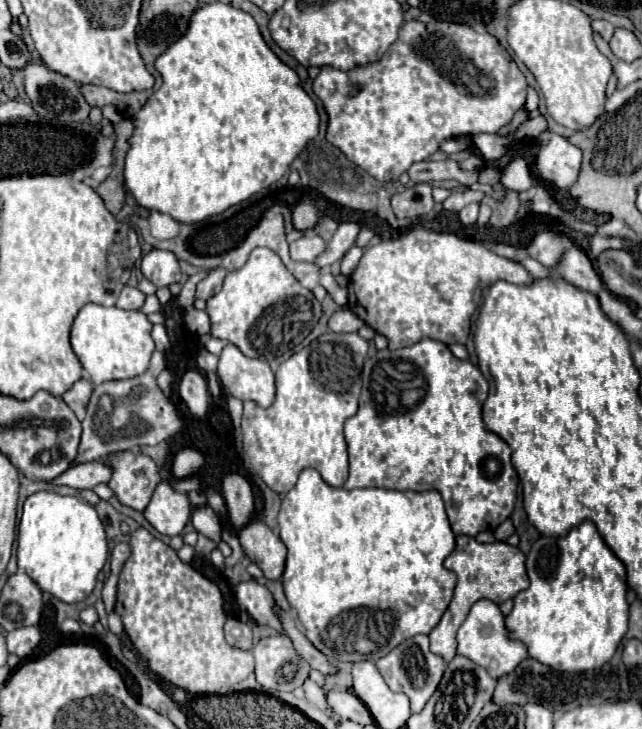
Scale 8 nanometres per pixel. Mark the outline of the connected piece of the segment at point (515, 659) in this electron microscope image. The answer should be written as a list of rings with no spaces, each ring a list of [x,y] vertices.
[[[480,599],[472,605],[468,617],[458,629],[456,641],[458,641],[458,655],[464,655],[476,665],[484,667],[488,675],[492,675],[494,679],[500,679],[500,675],[512,673],[528,657],[528,647],[518,639],[510,639],[500,607],[488,599]]]

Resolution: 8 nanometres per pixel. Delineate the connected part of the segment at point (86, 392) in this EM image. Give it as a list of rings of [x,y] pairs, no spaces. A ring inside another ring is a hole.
[[[80,379],[80,381],[76,381],[76,383],[72,385],[70,391],[66,391],[66,393],[62,395],[62,399],[64,399],[64,403],[76,413],[76,417],[82,421],[90,395],[92,395],[92,385],[90,385],[88,381]]]

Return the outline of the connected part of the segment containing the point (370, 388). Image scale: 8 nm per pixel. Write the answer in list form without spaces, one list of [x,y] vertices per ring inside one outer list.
[[[424,339],[412,347],[404,347],[398,351],[378,351],[374,357],[366,359],[364,371],[362,371],[362,397],[360,397],[360,409],[354,417],[350,417],[344,425],[344,435],[348,441],[348,455],[350,455],[350,477],[344,483],[346,489],[356,489],[356,487],[382,487],[382,489],[396,489],[396,491],[430,491],[436,489],[444,503],[446,503],[446,513],[452,523],[452,531],[456,535],[472,535],[476,537],[480,531],[494,531],[502,521],[506,521],[512,515],[514,503],[516,503],[516,491],[518,491],[518,473],[514,471],[510,463],[510,447],[504,439],[500,439],[496,433],[490,433],[484,423],[482,423],[482,403],[488,397],[488,381],[480,373],[476,365],[464,359],[456,359],[450,349],[432,339]]]

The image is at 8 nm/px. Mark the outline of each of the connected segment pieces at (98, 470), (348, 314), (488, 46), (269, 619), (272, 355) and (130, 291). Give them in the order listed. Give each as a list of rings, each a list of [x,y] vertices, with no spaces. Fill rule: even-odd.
[[[96,459],[68,469],[58,479],[54,479],[54,483],[70,485],[74,489],[92,489],[98,483],[108,483],[110,477],[112,477],[112,469],[108,467],[106,459]]]
[[[340,309],[340,311],[336,311],[336,313],[330,317],[330,323],[328,323],[330,331],[334,331],[334,333],[358,331],[362,325],[364,325],[364,321],[362,321],[358,315],[354,315],[350,309]]]
[[[406,21],[400,27],[400,35],[398,35],[396,43],[392,43],[392,47],[378,61],[368,63],[364,67],[354,67],[350,71],[340,71],[340,69],[334,69],[334,67],[322,67],[320,73],[318,73],[318,77],[312,83],[312,89],[314,89],[316,97],[322,101],[326,113],[328,113],[326,141],[332,143],[334,147],[338,147],[354,165],[358,165],[360,169],[364,169],[366,173],[370,173],[374,179],[378,179],[378,181],[398,181],[398,177],[402,173],[406,173],[412,163],[424,161],[430,155],[434,155],[440,149],[440,141],[454,139],[454,137],[464,137],[464,135],[476,135],[476,133],[496,133],[504,125],[508,125],[510,119],[514,117],[514,113],[526,101],[528,83],[526,83],[524,73],[518,69],[518,65],[510,57],[510,53],[490,33],[476,33],[472,27],[462,25],[462,23],[448,23],[448,21],[432,21],[432,23]]]
[[[254,579],[240,583],[236,587],[236,603],[240,609],[244,609],[256,623],[270,625],[274,629],[280,629],[280,619],[274,611],[276,603],[268,587],[256,583]]]
[[[266,247],[254,249],[244,267],[226,275],[222,291],[208,301],[206,311],[212,319],[214,337],[234,343],[246,357],[266,361],[290,355],[294,345],[302,343],[322,317],[322,305],[312,291],[304,289],[280,257]]]
[[[126,285],[122,289],[118,301],[116,301],[116,307],[120,307],[120,309],[140,309],[144,305],[144,299],[146,299],[146,295],[140,289]]]

